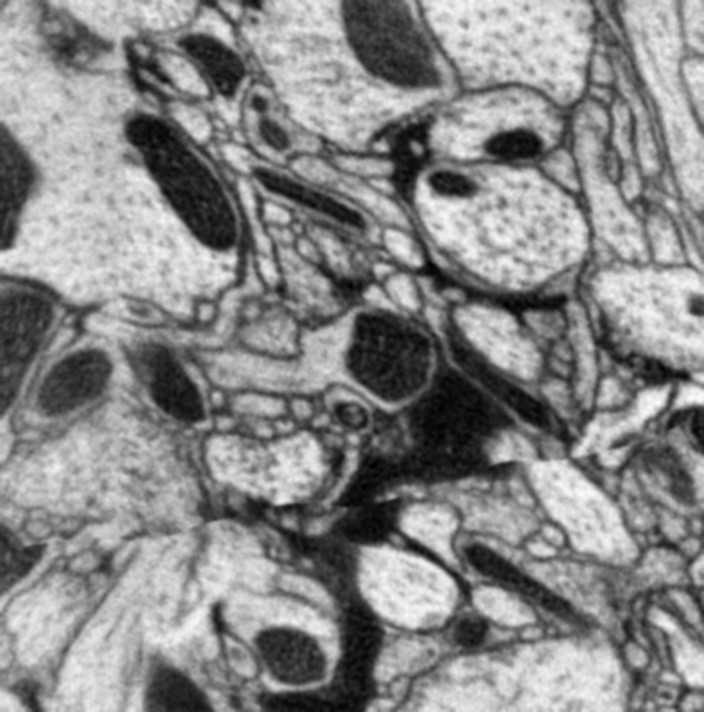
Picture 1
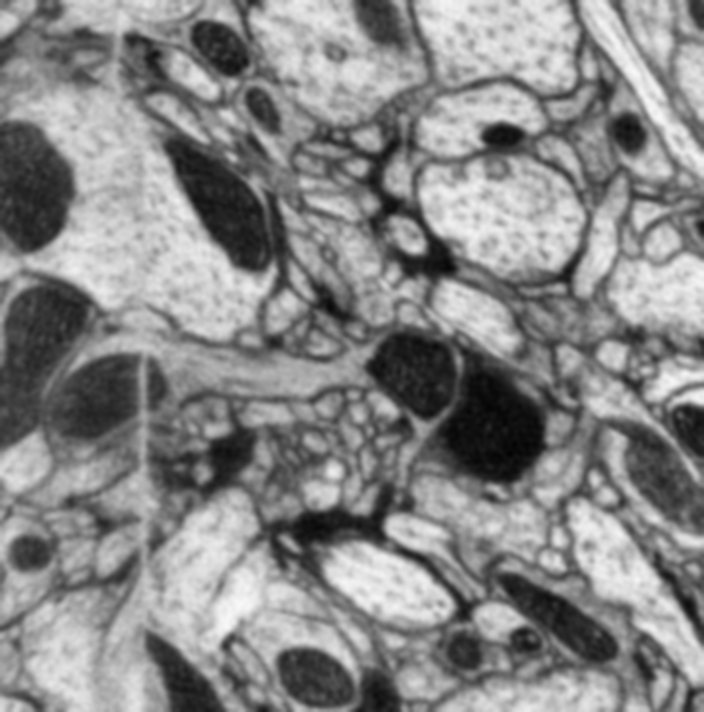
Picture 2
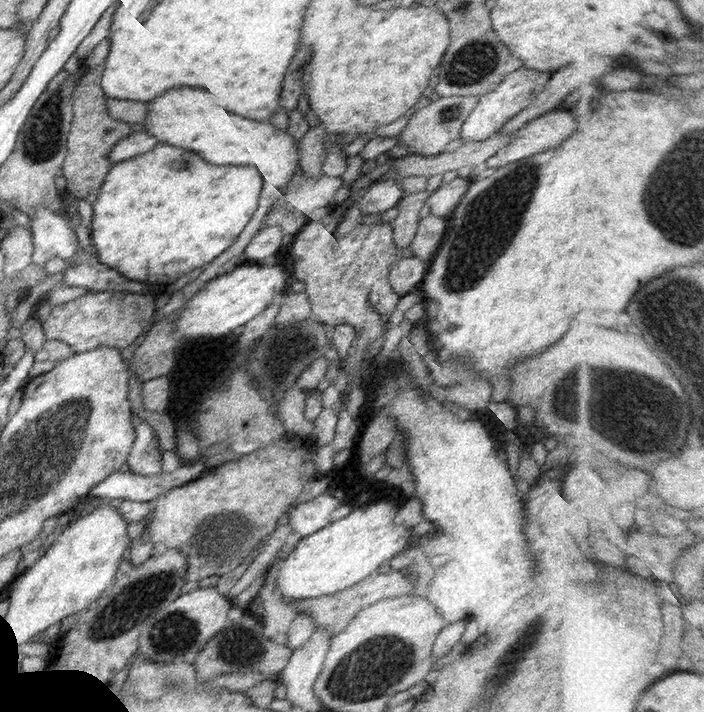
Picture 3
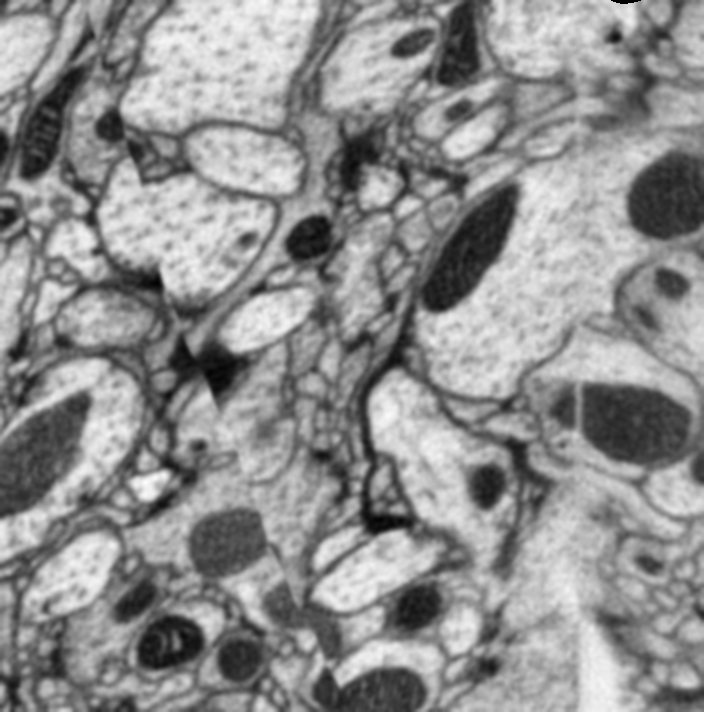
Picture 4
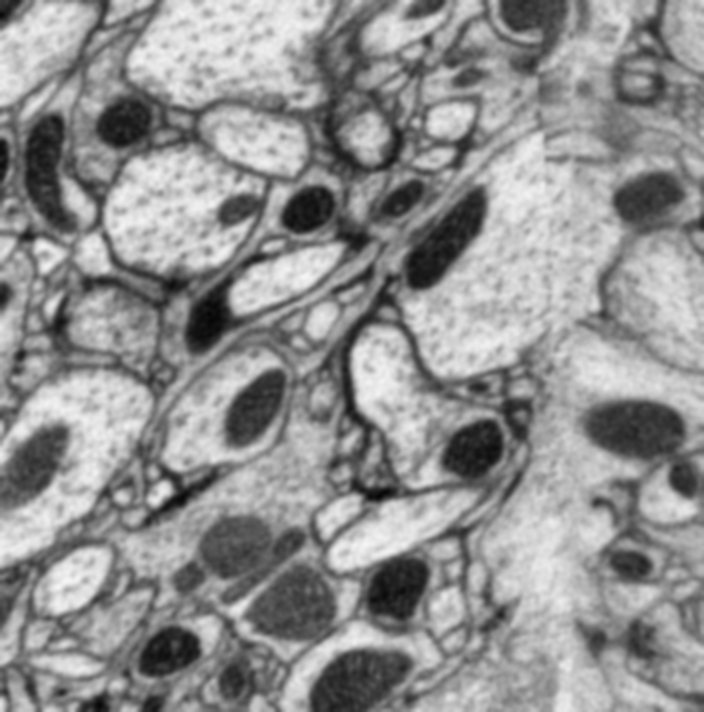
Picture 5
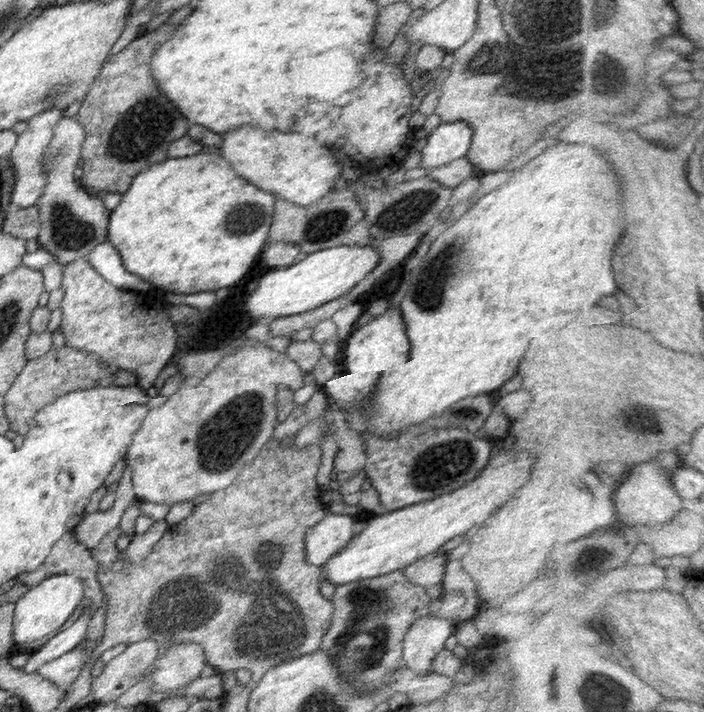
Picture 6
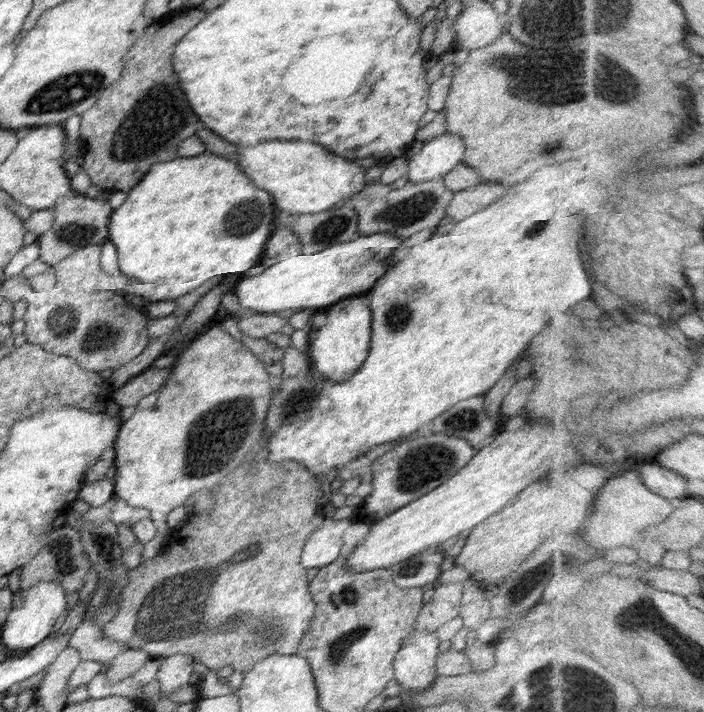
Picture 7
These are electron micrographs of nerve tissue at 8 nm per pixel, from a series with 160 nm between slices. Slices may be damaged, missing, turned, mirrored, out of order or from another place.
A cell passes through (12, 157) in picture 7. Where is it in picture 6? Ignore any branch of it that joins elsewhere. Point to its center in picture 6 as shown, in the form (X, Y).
(29, 145)

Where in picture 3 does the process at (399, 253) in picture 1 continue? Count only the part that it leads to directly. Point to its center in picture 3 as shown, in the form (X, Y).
(266, 243)

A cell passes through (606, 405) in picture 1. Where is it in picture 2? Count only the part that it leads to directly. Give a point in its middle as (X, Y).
(612, 354)

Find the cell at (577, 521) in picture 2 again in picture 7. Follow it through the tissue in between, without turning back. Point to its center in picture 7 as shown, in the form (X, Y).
(33, 610)

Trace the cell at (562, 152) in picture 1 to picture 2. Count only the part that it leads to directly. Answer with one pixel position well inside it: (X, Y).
(556, 149)

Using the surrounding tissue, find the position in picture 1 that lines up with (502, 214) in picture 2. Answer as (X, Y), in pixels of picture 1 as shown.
(504, 226)

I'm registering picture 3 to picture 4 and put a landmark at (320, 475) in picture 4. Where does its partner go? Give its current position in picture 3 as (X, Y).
(305, 448)

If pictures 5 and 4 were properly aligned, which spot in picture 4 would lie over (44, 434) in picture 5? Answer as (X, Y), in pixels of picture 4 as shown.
(37, 434)

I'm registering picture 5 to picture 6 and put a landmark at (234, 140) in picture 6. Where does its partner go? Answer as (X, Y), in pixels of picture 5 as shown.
(223, 127)

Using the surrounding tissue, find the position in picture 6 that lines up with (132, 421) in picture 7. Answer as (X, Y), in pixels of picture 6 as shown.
(135, 422)

